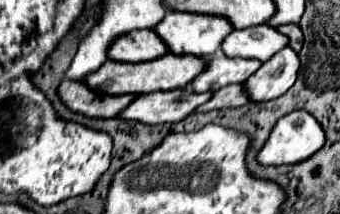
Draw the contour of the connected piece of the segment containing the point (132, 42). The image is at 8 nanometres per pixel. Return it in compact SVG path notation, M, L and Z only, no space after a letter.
M133 30L123 36L117 36L107 50L107 56L111 60L133 64L157 60L165 54L167 46L151 30Z

